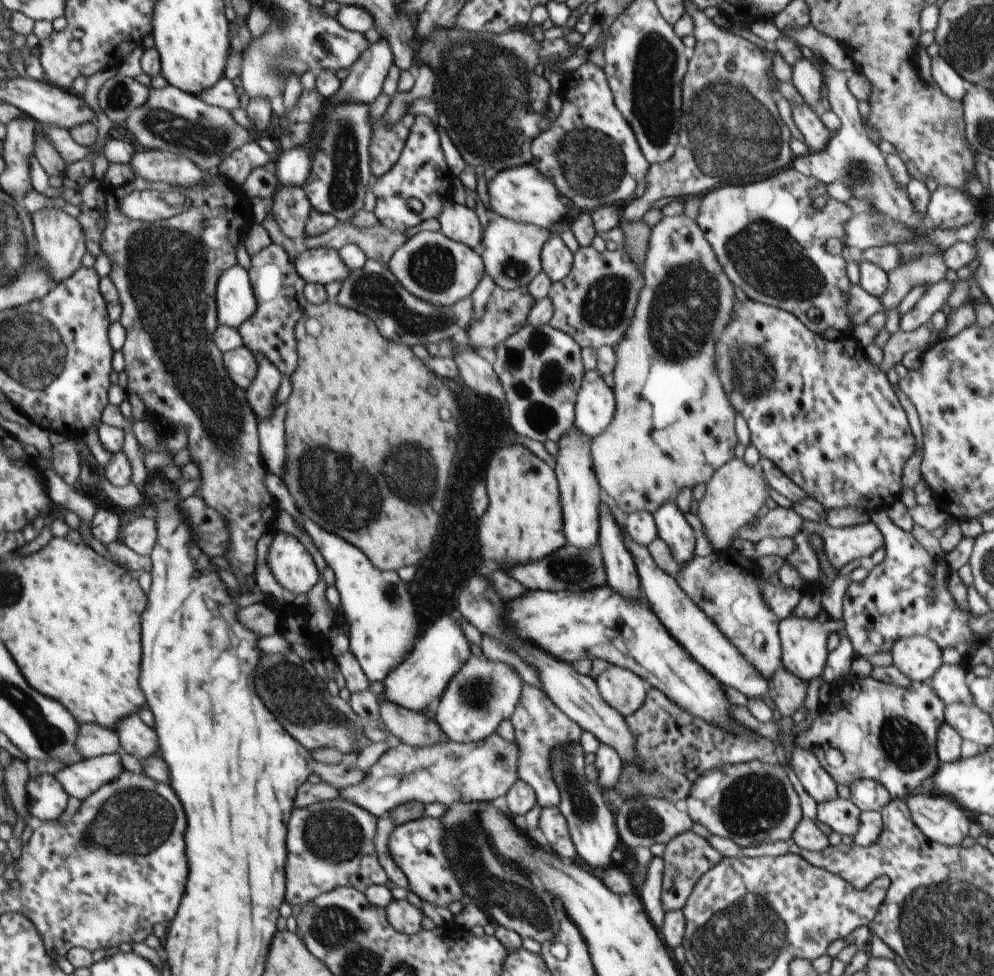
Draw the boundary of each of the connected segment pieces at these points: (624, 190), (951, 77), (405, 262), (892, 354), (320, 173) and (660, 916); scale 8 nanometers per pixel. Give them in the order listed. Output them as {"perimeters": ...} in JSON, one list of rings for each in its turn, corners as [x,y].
{"perimeters":[[[[587,59],[574,72],[565,73],[562,83],[564,87],[558,90],[562,99],[561,113],[546,132],[534,138],[532,164],[558,188],[562,198],[573,202],[581,212],[590,213],[602,206],[622,205],[635,198],[638,182],[645,180],[651,165],[642,154],[632,128],[614,104],[605,71]]],[[[940,56],[931,58],[931,76],[934,83],[952,100],[963,101],[970,86],[952,66],[948,66]]],[[[422,230],[408,238],[387,263],[390,272],[414,296],[436,306],[461,306],[460,300],[468,298],[484,277],[482,258],[466,244],[448,239],[442,232]]],[[[929,323],[911,332],[898,331],[895,334],[891,334],[885,347],[885,355],[880,370],[884,374],[888,374],[896,364],[902,361],[906,352],[918,351],[922,353],[926,351],[928,342],[932,338],[932,329]]],[[[338,104],[328,108],[328,118],[322,142],[312,154],[312,168],[303,186],[310,204],[315,210],[332,214],[341,222],[351,221],[358,210],[364,208],[367,186],[370,182],[370,140],[379,123],[370,122],[370,108],[366,104]]],[[[654,856],[649,864],[646,881],[640,889],[639,895],[645,906],[646,914],[657,928],[663,925],[666,914],[661,904],[663,877],[664,860],[658,856]]]]}

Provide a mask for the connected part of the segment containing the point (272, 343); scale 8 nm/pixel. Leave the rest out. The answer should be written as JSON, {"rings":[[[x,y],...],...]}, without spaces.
{"rings":[[[272,242],[258,254],[250,256],[250,268],[247,271],[256,298],[256,312],[246,322],[242,322],[237,329],[238,333],[244,340],[245,348],[251,352],[260,352],[281,374],[290,376],[298,364],[294,328],[302,318],[307,304],[303,294],[307,283],[298,275],[295,265],[290,262],[290,256],[278,243]]]}

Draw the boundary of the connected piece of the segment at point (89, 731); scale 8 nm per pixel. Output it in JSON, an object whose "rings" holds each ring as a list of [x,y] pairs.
{"rings":[[[80,723],[80,734],[77,736],[77,748],[82,757],[92,759],[117,753],[119,738],[114,730],[98,724]]]}

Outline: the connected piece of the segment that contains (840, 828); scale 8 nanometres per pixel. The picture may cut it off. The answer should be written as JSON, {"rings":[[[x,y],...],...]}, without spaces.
{"rings":[[[836,798],[829,802],[818,803],[816,820],[830,826],[840,835],[854,836],[860,826],[858,806],[850,799]]]}

